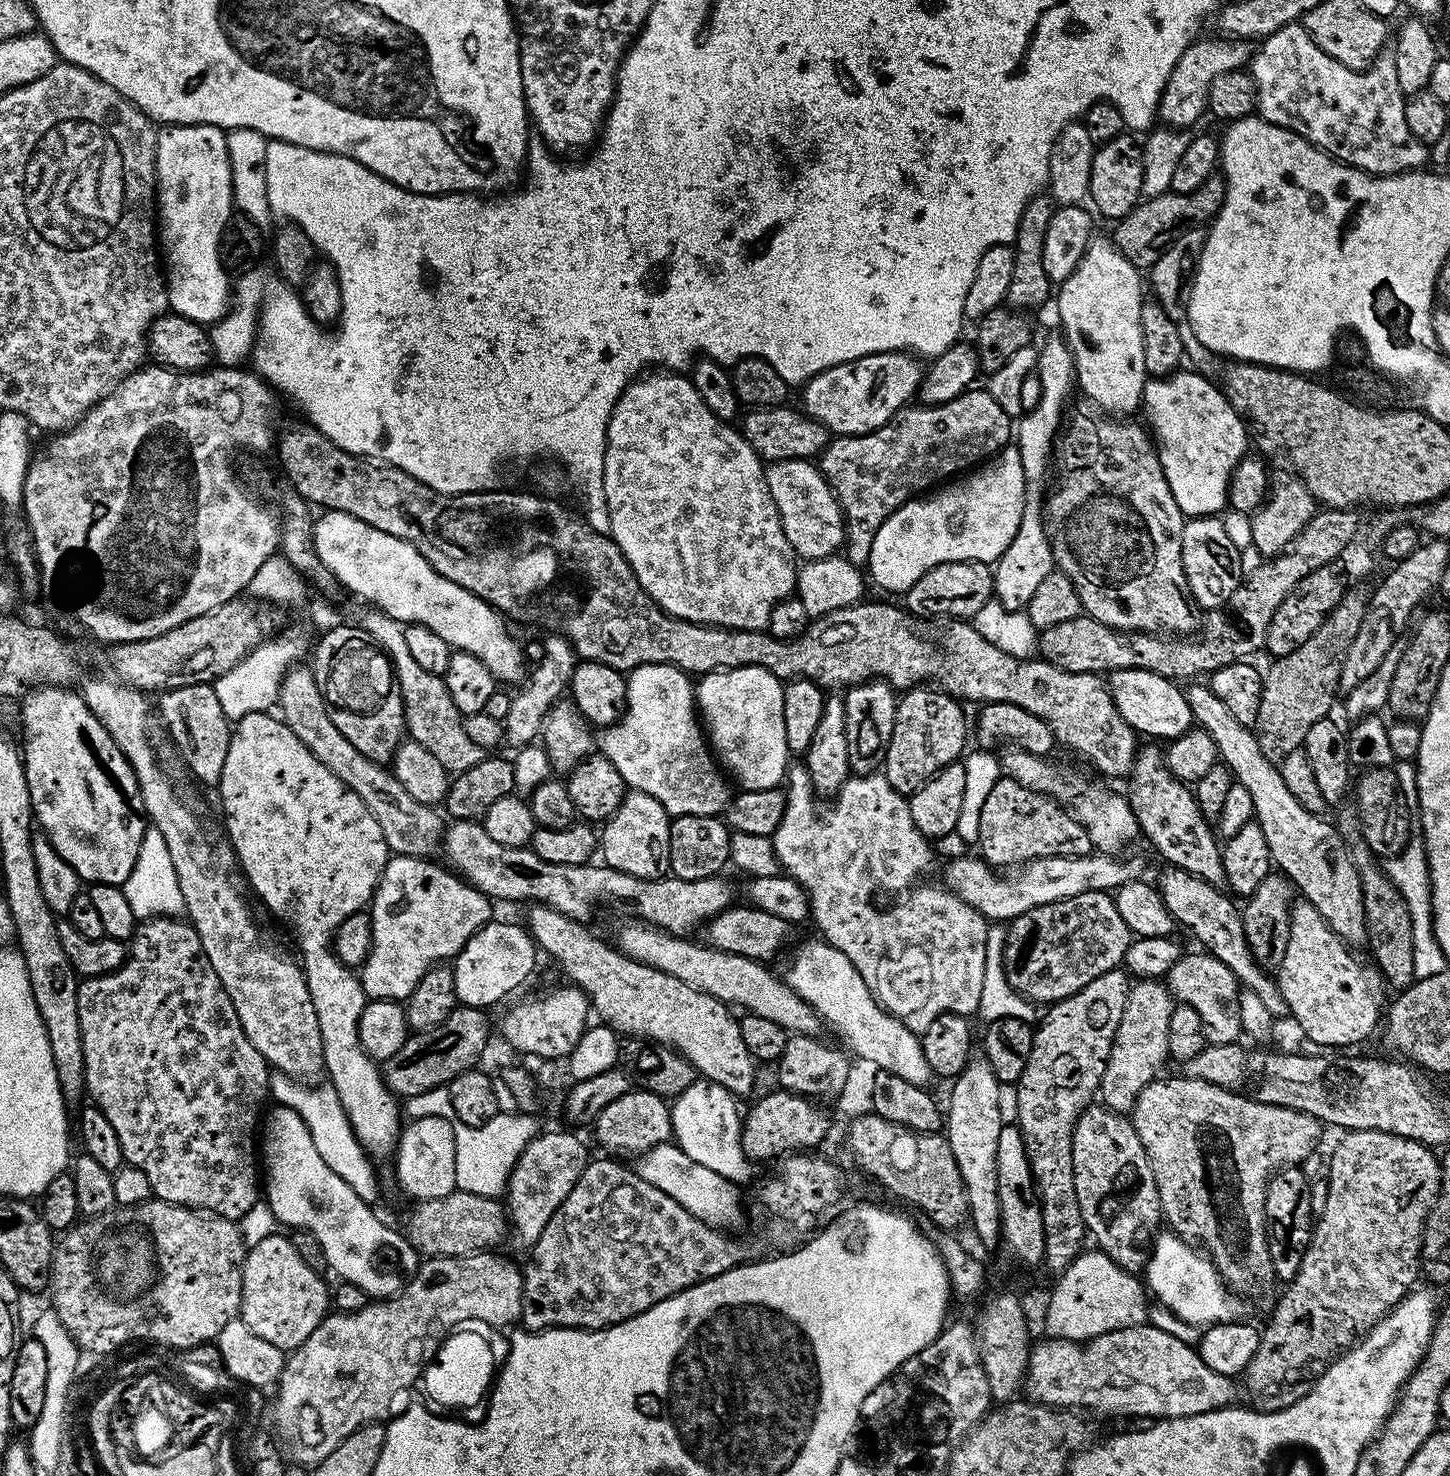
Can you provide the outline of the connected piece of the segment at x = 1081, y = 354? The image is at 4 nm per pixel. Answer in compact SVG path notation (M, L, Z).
M1097 235L1088 244L1074 274L1059 285L1054 296L1056 312L1064 327L1060 327L1062 335L1075 360L1079 391L1084 391L1101 408L1101 413L1116 418L1127 417L1127 412L1135 408L1137 411L1144 398L1140 276L1109 237L1107 240Z

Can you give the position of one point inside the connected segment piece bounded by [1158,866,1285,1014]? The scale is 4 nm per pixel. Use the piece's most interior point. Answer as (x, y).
(1214, 919)

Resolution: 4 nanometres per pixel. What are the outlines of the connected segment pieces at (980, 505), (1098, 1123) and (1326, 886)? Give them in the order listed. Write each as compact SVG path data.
M1015 446L1001 448L975 470L924 495L906 501L874 534L866 568L872 571L873 582L888 592L908 592L926 570L939 564L977 560L991 565L999 559L1022 521L1025 491L1019 450Z
M1103 1106L1085 1108L1072 1131L1072 1161L1074 1194L1078 1194L1087 1235L1096 1239L1099 1251L1135 1273L1148 1259L1162 1213L1158 1186L1131 1119Z
M1204 682L1189 683L1186 688L1193 721L1214 738L1217 757L1227 765L1235 783L1250 792L1254 820L1262 826L1262 834L1266 834L1273 865L1292 881L1293 889L1322 914L1340 940L1349 946L1367 945L1362 882L1345 837L1340 835L1333 821L1331 824L1323 815L1306 810L1306 806L1298 806L1298 798L1294 798L1294 794L1286 790L1286 782L1282 782L1279 767L1262 754L1255 731L1238 722L1207 683L1200 683Z

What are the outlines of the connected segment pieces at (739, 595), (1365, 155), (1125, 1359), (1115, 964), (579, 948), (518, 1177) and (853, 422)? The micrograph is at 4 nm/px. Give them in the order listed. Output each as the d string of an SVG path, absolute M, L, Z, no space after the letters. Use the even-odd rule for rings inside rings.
M660 370L655 373L657 376L641 375L639 378L627 384L622 390L622 394L616 400L616 405L612 411L612 417L608 419L608 433L606 434L606 450L604 451L604 479L602 487L604 487L604 504L608 507L608 528L607 531L612 537L612 541L619 546L622 554L630 562L630 566L634 570L634 574L638 578L638 582L650 594L650 598L655 604L664 608L668 604L668 580L692 580L690 588L674 588L672 596L680 596L684 600L680 600L680 613L676 615L676 619L682 620L682 614L688 614L688 596L698 596L702 594L702 602L690 602L690 614L694 616L694 610L702 610L702 616L696 618L720 618L718 616L718 602L720 602L720 594L722 592L722 606L726 604L726 618L722 616L722 628L741 628L742 630L754 630L755 632L767 629L770 622L770 610L774 610L774 606L779 600L789 599L796 590L796 573L798 571L798 557L792 551L790 542L786 542L786 534L782 530L782 522L778 514L778 506L774 506L774 498L770 498L770 490L764 481L765 461L761 460L759 454L753 450L749 444L744 441L743 435L739 431L732 429L731 423L720 420L714 414L710 414L710 410L706 406L706 402L702 402L702 398L698 394L698 390L694 390L691 379L687 375L677 374L672 370ZM632 514L652 514L652 526L648 528L646 524L636 524ZM672 538L678 538L678 554L672 548ZM738 572L744 572L742 578L746 578L746 588L742 588L742 592L734 592L738 588L734 588L734 578L738 576Z
M1300 22L1282 26L1282 30L1263 37L1258 47L1260 49L1257 52L1255 49L1250 56L1250 75L1254 108L1263 120L1306 138L1315 148L1321 148L1340 163L1369 172L1371 176L1415 172L1429 163L1429 145L1413 140L1406 126L1406 97L1398 86L1398 70L1394 70L1391 51L1381 52L1363 72L1355 72L1330 58Z
M1145 1322L1083 1342L1044 1338L1041 1344L1033 1343L1028 1354L1028 1373L1024 1376L1022 1392L1027 1399L1047 1404L1049 1408L1089 1408L1104 1416L1149 1416L1147 1419L1155 1422L1197 1416L1235 1405L1236 1384L1233 1377L1210 1370L1189 1341L1174 1338L1174 1334L1166 1334L1166 1330L1158 1330L1152 1323Z
M1109 893L1074 894L1074 898L1062 898L1046 906L1034 906L1034 910L1026 910L1026 914L1013 918L1004 933L1004 973L1012 989L1025 1000L1051 1006L1082 990L1086 982L1094 982L1098 974L1106 974L1121 967L1133 939L1134 933L1128 929L1126 922L1122 922L1122 914L1118 914L1116 901Z
M533 903L529 908L531 909L528 912L526 928L531 937L543 951L545 948L556 959L557 966L572 979L569 981L583 990L590 1001L591 1011L595 1015L597 1012L605 1025L621 1037L655 1040L657 1044L667 1044L668 1047L676 1049L695 1066L703 1079L713 1080L736 1098L742 1098L751 1090L752 1083L756 1080L757 1065L742 1043L740 1021L735 1015L732 1017L728 1013L731 1012L729 1005L694 986L686 986L686 982L674 978L674 974L666 974L654 966L646 966L642 962L630 959L609 941L608 945L606 941L599 940L588 929L587 923L564 916L558 910L548 908L544 904Z
M544 1132L537 1134L522 1150L508 1179L506 1189L506 1216L510 1221L510 1240L524 1250L538 1242L546 1222L554 1218L554 1210L566 1202L574 1182L582 1178L582 1170L590 1163L588 1148L572 1132Z
M907 351L879 352L814 374L803 385L802 410L814 418L833 437L865 436L892 423L894 414L917 395L922 375L922 364Z

